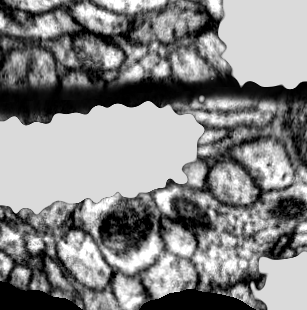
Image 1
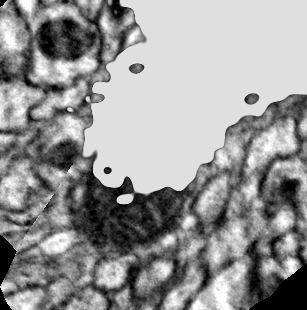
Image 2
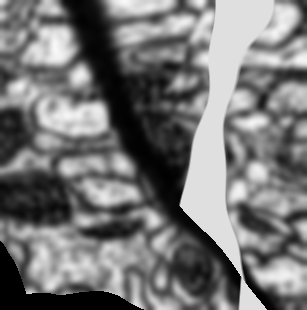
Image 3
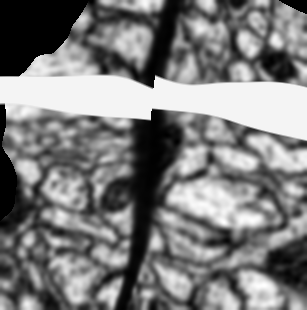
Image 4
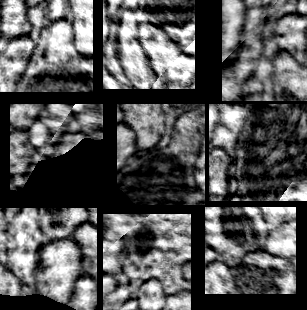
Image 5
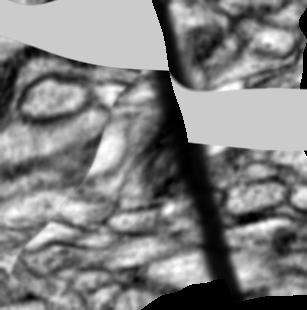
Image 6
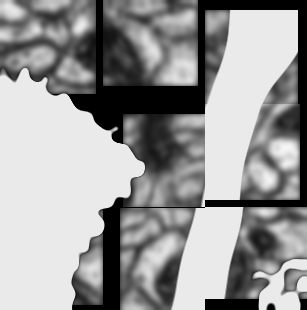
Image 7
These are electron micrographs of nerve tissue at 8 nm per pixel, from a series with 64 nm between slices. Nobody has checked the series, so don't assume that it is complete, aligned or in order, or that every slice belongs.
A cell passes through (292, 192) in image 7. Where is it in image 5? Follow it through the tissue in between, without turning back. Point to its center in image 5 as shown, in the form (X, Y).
(164, 218)

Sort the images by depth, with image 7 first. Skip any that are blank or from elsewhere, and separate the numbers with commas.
7, 4, 1, 2, 6, 3, 5

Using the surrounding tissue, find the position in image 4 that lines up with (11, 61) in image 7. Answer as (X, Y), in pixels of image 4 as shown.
(112, 34)

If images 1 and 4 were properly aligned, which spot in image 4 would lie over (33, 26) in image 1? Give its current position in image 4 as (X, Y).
(137, 5)

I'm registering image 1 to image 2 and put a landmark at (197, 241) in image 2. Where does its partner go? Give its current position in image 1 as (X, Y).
(156, 49)

